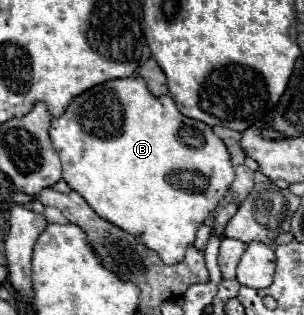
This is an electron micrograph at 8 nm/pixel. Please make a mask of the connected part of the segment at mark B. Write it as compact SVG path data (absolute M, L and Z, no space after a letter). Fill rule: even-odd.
M143 77L113 79L81 93L61 117L51 119L49 135L63 165L63 179L77 191L91 209L131 233L141 245L157 251L167 263L179 263L187 247L195 241L199 223L219 205L235 177L225 143L209 125L185 117L169 95L153 97Z

